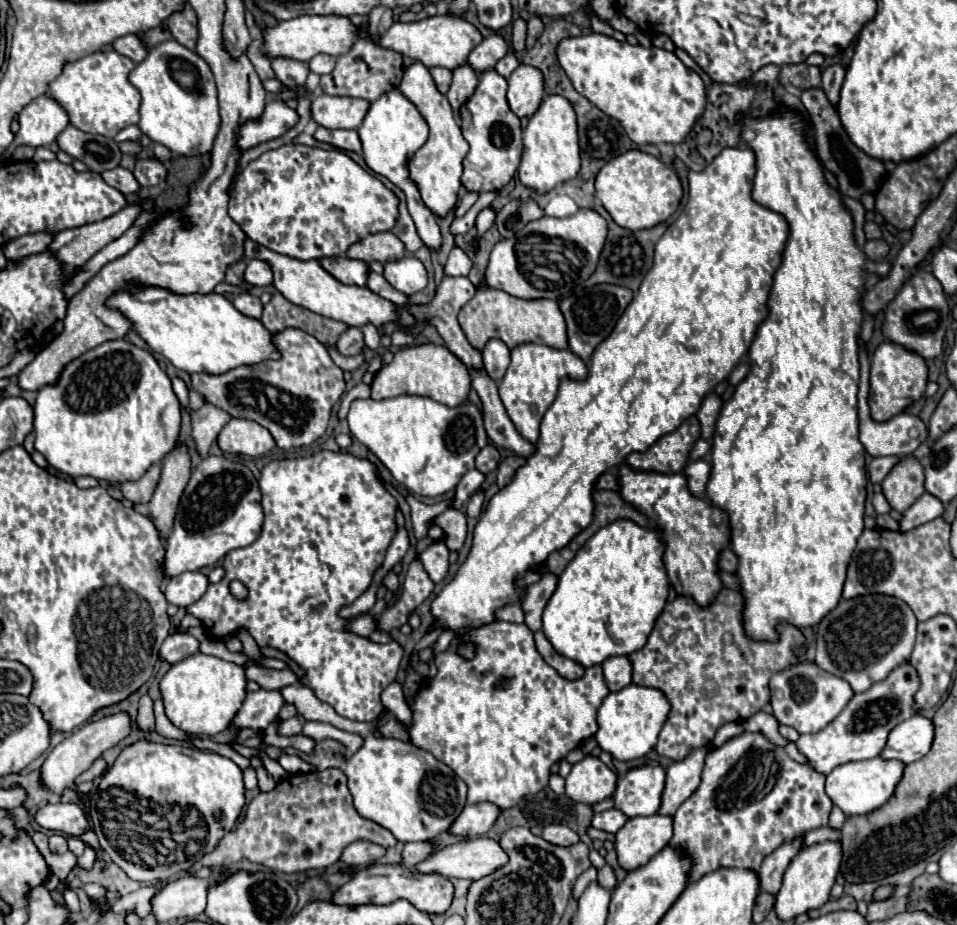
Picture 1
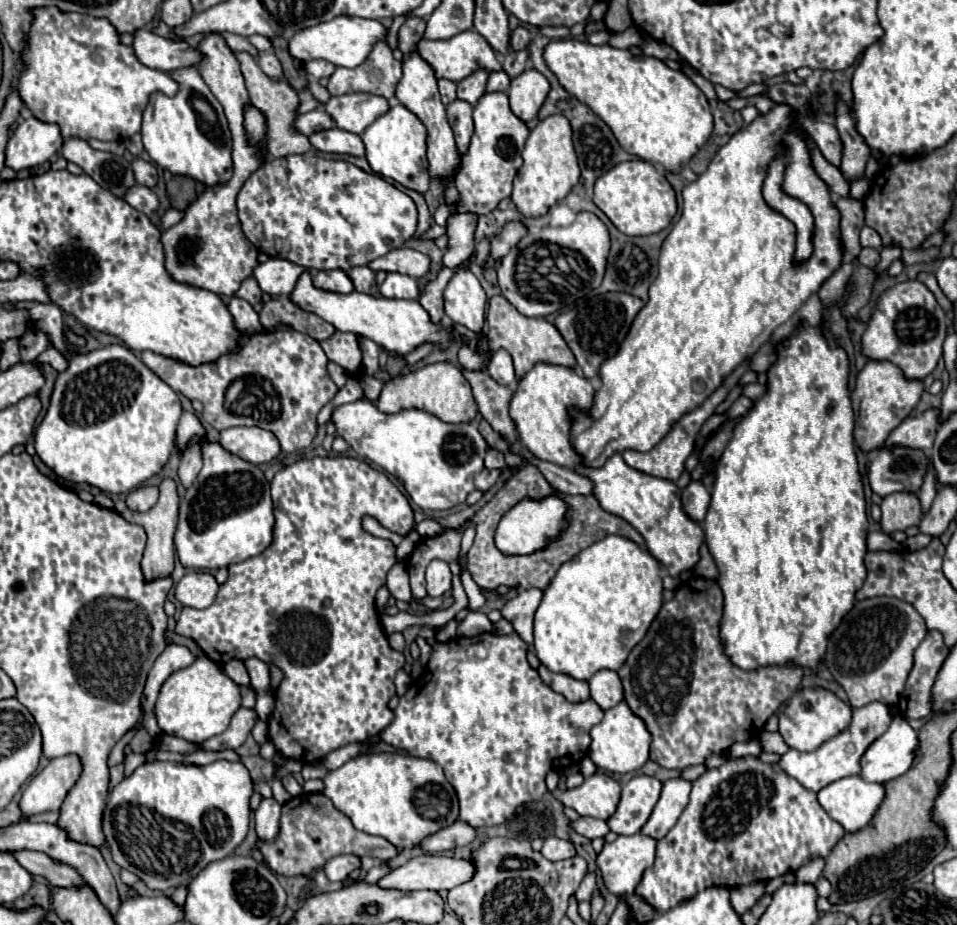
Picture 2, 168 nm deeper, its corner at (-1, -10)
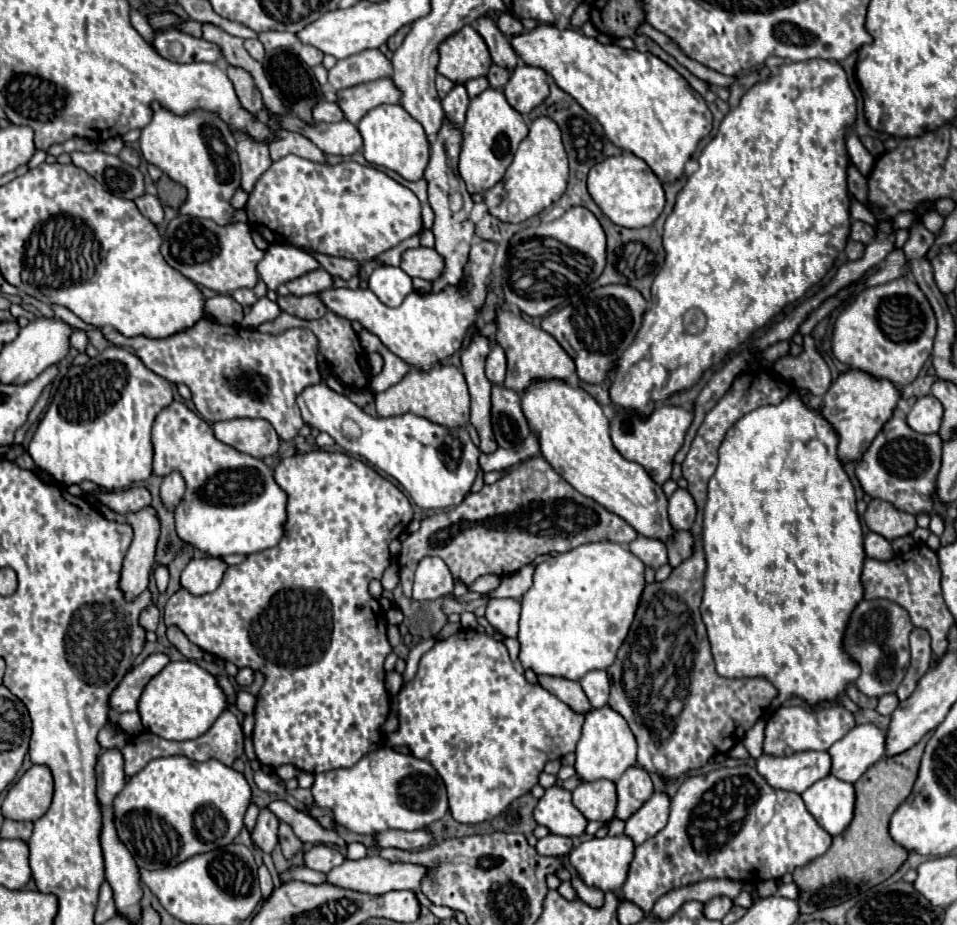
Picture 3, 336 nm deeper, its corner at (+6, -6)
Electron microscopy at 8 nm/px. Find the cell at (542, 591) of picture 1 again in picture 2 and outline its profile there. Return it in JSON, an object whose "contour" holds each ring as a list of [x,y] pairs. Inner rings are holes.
{"contour":[[[529,588],[519,592],[515,598],[507,600],[505,606],[501,608],[501,614],[505,620],[509,620],[527,646],[533,644],[533,614],[537,606],[541,604],[541,590]]]}

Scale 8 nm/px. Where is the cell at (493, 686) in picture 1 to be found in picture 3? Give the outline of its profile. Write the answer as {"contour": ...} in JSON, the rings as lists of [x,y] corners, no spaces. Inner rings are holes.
{"contour":[[[460,630],[454,636],[446,638],[446,640],[438,640],[434,644],[432,650],[428,650],[422,658],[420,658],[420,666],[416,676],[402,686],[402,690],[392,698],[392,712],[398,716],[398,730],[388,734],[384,738],[386,746],[406,746],[416,758],[428,760],[436,772],[442,776],[446,790],[448,790],[448,802],[450,802],[450,812],[452,816],[462,822],[462,824],[480,824],[484,820],[490,820],[494,816],[498,816],[506,806],[510,806],[514,800],[518,800],[524,794],[530,794],[530,790],[538,784],[538,776],[544,768],[544,764],[548,760],[560,760],[562,756],[570,754],[576,750],[576,744],[580,740],[580,732],[582,732],[582,724],[584,724],[584,714],[578,714],[574,710],[570,710],[570,706],[566,706],[562,700],[558,700],[554,694],[550,694],[548,690],[544,690],[540,684],[530,684],[524,674],[520,674],[510,656],[508,650],[502,642],[494,640],[492,636],[488,636],[486,632],[476,632],[476,630]]]}

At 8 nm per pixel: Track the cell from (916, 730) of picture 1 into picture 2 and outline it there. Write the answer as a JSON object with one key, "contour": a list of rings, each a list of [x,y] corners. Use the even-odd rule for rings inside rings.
{"contour":[[[895,716],[885,734],[871,742],[871,746],[861,756],[859,776],[865,782],[883,784],[889,778],[897,778],[909,770],[913,764],[913,754],[917,750],[917,734],[907,724],[903,716]]]}

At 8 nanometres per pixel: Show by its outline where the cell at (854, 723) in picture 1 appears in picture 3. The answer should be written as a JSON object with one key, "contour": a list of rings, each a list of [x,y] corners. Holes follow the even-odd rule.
{"contour":[[[796,752],[790,756],[762,754],[756,760],[758,772],[768,780],[772,788],[792,790],[802,794],[814,782],[830,774],[830,754],[828,752]]]}

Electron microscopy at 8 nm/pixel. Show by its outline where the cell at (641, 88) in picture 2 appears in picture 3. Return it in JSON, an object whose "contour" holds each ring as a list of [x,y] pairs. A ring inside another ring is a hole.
{"contour":[[[538,26],[528,34],[520,34],[512,38],[512,46],[526,64],[546,70],[558,88],[566,90],[588,114],[594,114],[614,146],[630,150],[642,158],[660,178],[660,182],[674,182],[680,178],[684,164],[694,154],[698,142],[712,130],[712,114],[704,98],[692,90],[672,66],[650,52],[622,50],[616,44],[600,44],[596,38],[586,38],[576,30],[560,30],[554,26]]]}

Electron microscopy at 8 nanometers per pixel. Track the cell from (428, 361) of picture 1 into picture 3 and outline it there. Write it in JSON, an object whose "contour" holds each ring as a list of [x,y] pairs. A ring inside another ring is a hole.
{"contour":[[[450,364],[432,366],[428,372],[412,370],[398,384],[390,386],[382,394],[376,394],[374,402],[376,402],[378,416],[384,416],[384,418],[412,412],[448,428],[464,426],[470,420],[470,394],[468,394],[466,380],[462,372]]]}

